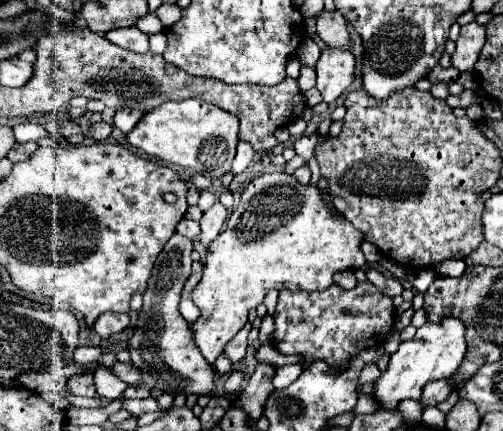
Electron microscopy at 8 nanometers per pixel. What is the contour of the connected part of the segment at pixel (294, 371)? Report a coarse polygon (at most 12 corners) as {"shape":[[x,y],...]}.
{"shape":[[300,364],[276,368],[274,388],[290,386],[300,374]]}

